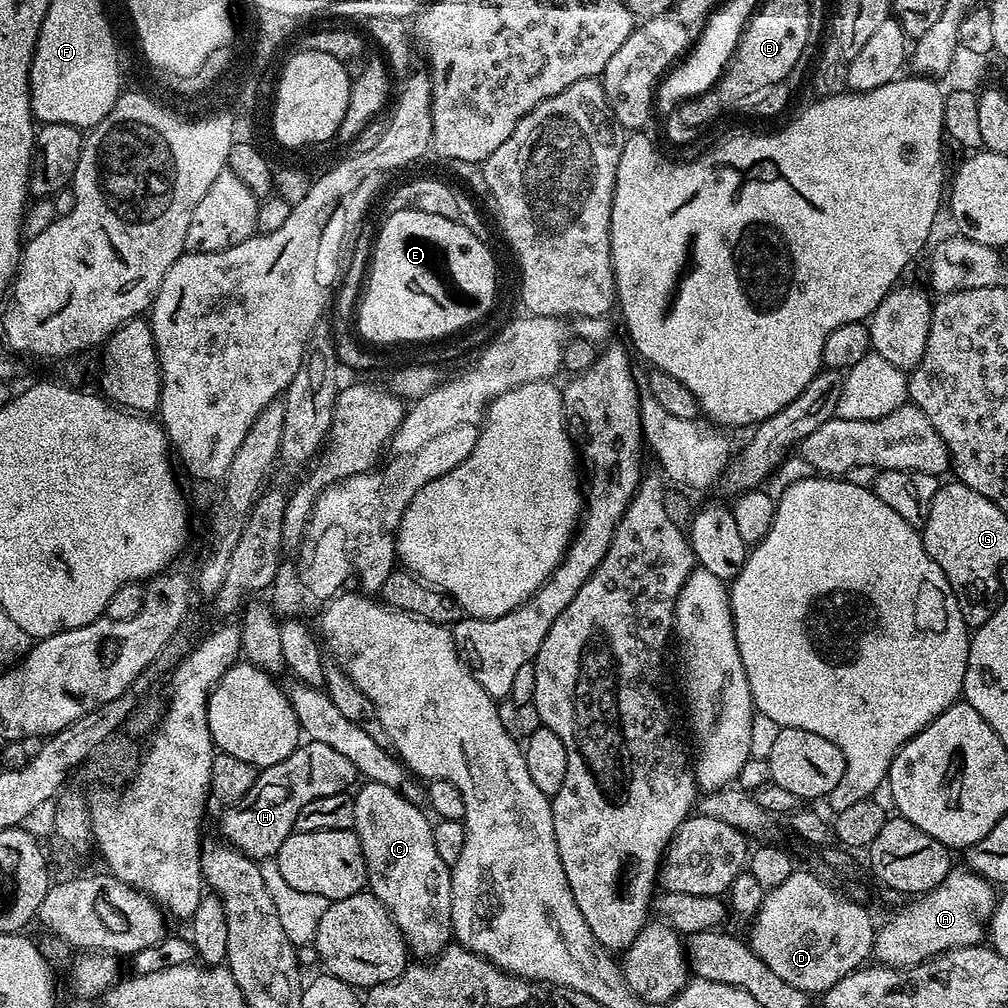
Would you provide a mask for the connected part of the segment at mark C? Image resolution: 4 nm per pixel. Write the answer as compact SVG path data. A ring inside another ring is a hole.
M373 780L361 783L355 789L352 796L354 802L354 829L357 838L362 846L362 854L364 855L364 867L366 869L366 884L373 896L376 896L386 906L386 910L394 918L394 922L398 926L400 933L404 935L404 943L408 945L409 953L417 961L424 962L429 958L436 958L440 951L447 948L450 941L453 939L452 934L452 869L446 862L442 862L442 858L438 855L438 850L434 847L434 834L432 833L432 824L430 820L420 813L421 809L417 805L408 801L401 792L395 792L390 786L382 786L382 782L374 782Z

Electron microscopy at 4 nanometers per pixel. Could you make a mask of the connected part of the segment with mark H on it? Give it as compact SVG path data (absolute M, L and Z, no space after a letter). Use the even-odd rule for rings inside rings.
M308 740L301 743L299 748L295 748L290 758L282 758L282 762L274 766L259 769L254 786L250 786L250 790L236 804L229 804L223 809L224 817L220 820L220 832L224 836L221 837L254 861L263 862L275 857L282 842L286 842L286 838L294 831L298 813L302 811L302 806L306 806L306 802L314 802L314 798L326 798L326 794L348 792L357 780L358 773L354 762L349 762L343 754L338 754L338 750L333 750L322 742Z

